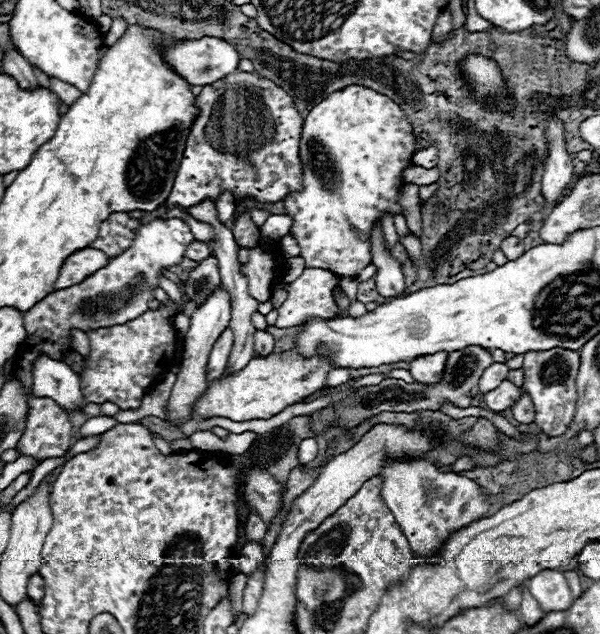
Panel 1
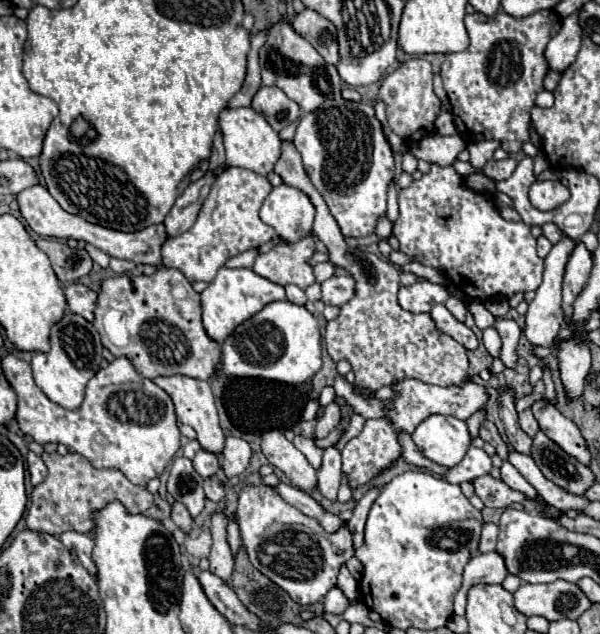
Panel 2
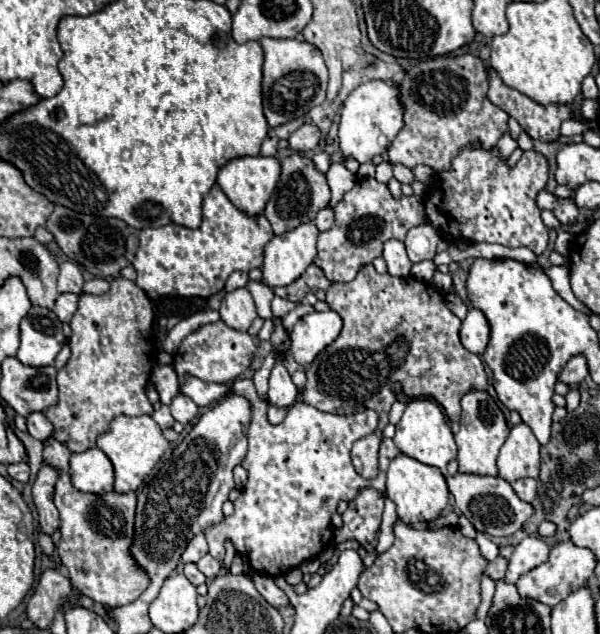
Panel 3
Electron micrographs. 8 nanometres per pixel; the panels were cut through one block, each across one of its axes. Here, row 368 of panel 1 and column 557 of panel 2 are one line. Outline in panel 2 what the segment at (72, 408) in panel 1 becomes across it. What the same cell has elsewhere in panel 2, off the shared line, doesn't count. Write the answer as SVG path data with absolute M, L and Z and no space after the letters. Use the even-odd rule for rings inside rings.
M574 12L572 16L562 20L560 32L548 42L544 50L548 70L564 72L576 60L580 42L582 42L582 30L578 28L578 12Z

